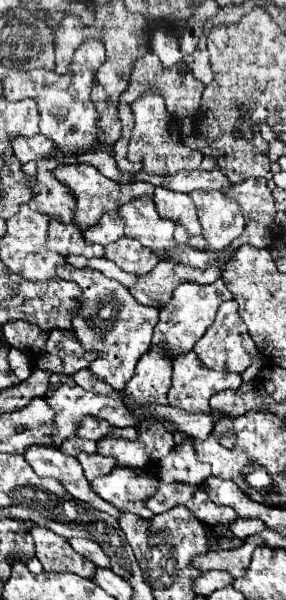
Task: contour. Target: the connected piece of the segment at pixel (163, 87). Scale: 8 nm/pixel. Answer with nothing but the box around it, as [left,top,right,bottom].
[121,56,203,118]

